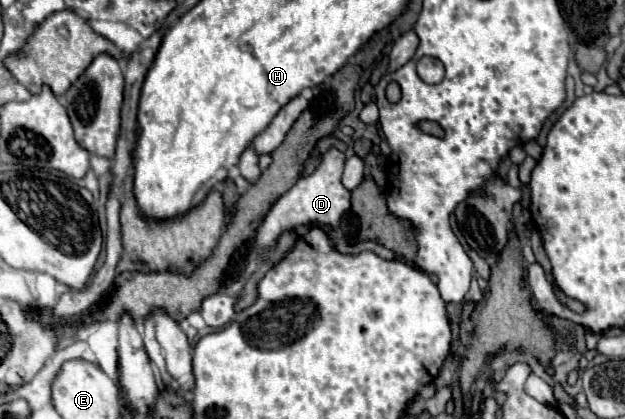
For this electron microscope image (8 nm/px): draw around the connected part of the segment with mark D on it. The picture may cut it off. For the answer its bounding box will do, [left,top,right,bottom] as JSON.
[257,150,351,250]

